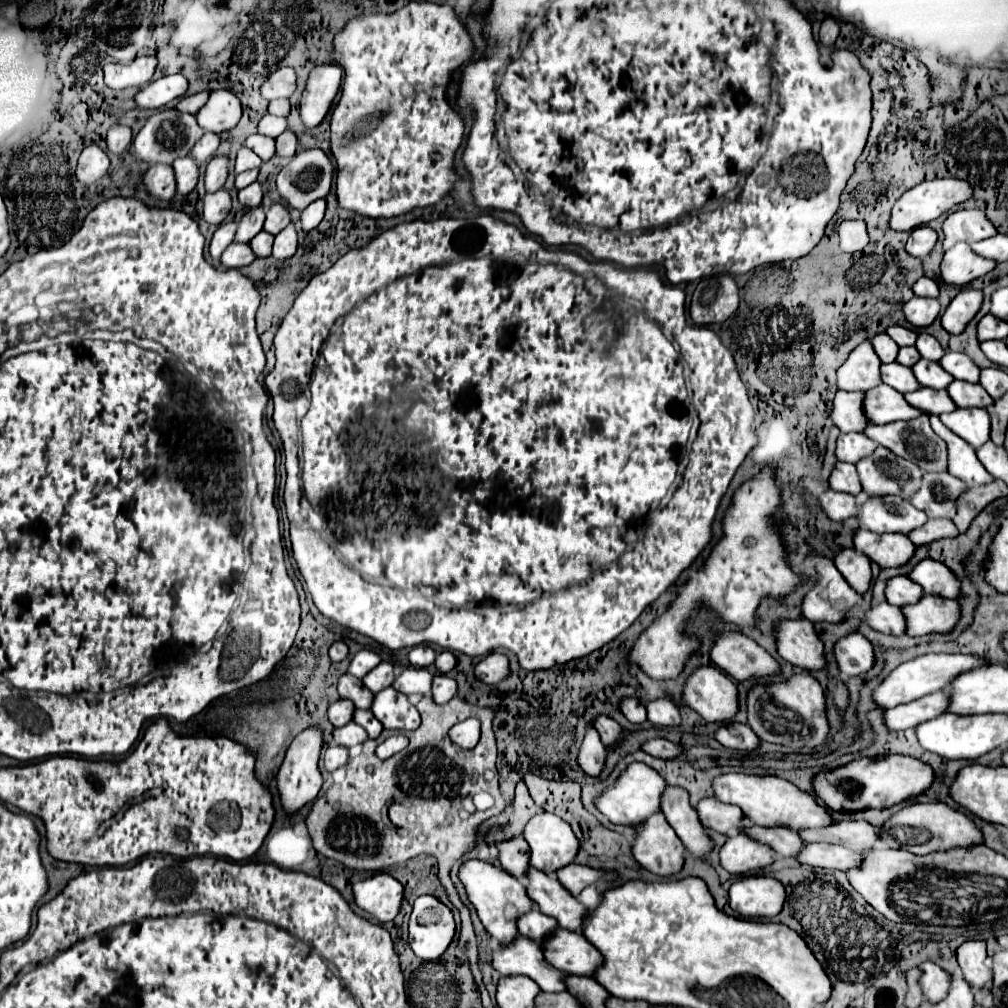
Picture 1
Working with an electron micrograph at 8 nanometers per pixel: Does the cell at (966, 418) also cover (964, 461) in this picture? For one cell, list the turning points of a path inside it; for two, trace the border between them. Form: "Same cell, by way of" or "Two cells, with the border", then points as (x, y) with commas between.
Two cells, with the border (939, 416), (942, 423), (950, 431), (962, 437), (964, 441), (967, 441), (976, 450)

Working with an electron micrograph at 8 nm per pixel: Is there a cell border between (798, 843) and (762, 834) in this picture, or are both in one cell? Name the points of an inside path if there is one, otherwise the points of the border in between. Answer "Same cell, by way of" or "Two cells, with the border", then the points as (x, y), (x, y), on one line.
Same cell, by way of (780, 843)

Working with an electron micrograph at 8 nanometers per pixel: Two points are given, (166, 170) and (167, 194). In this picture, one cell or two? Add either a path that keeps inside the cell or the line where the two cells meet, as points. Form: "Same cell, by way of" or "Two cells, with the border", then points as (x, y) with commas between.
Same cell, by way of (171, 188)

